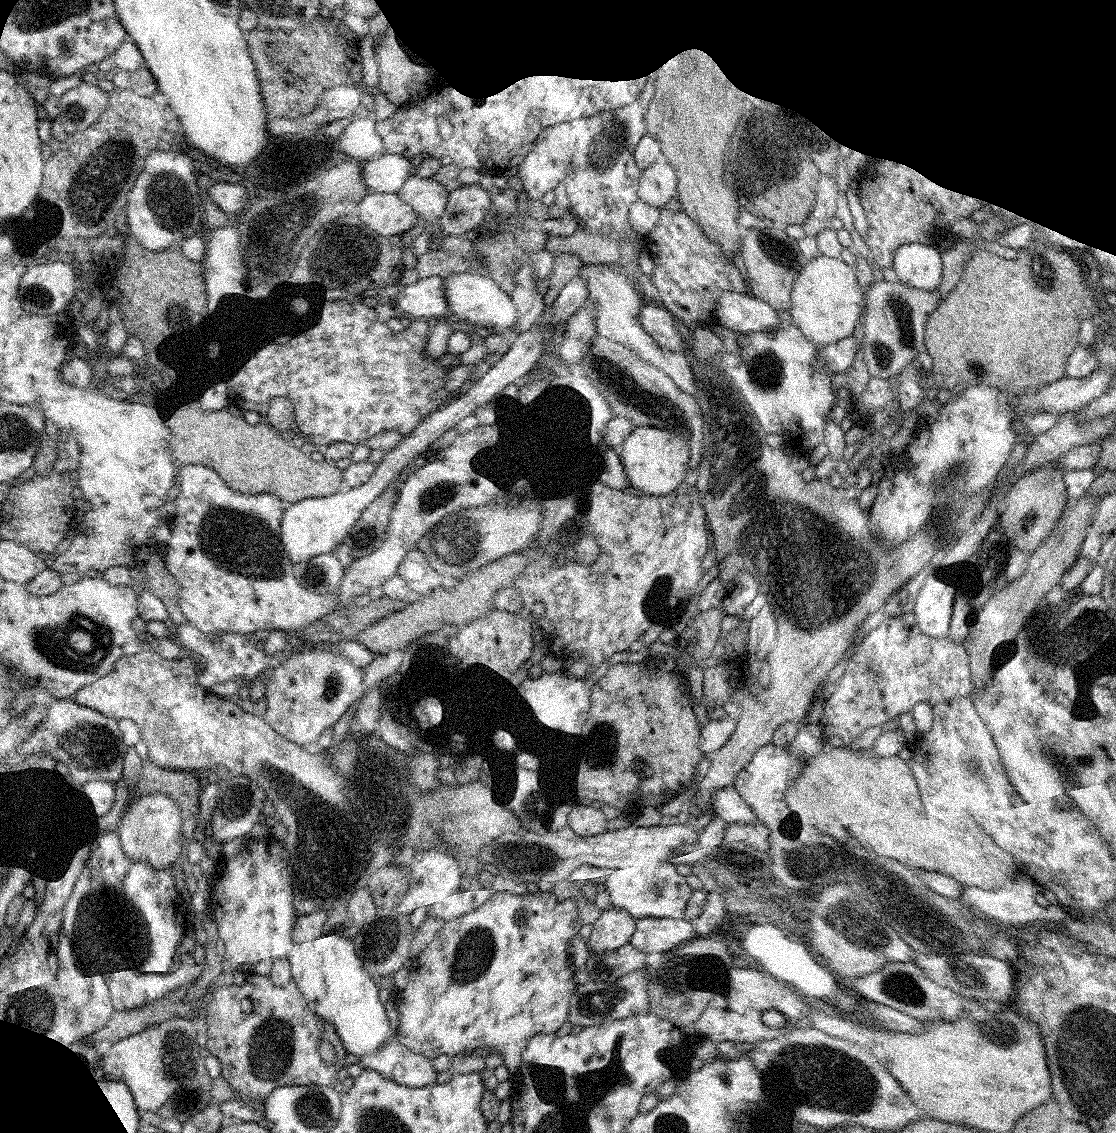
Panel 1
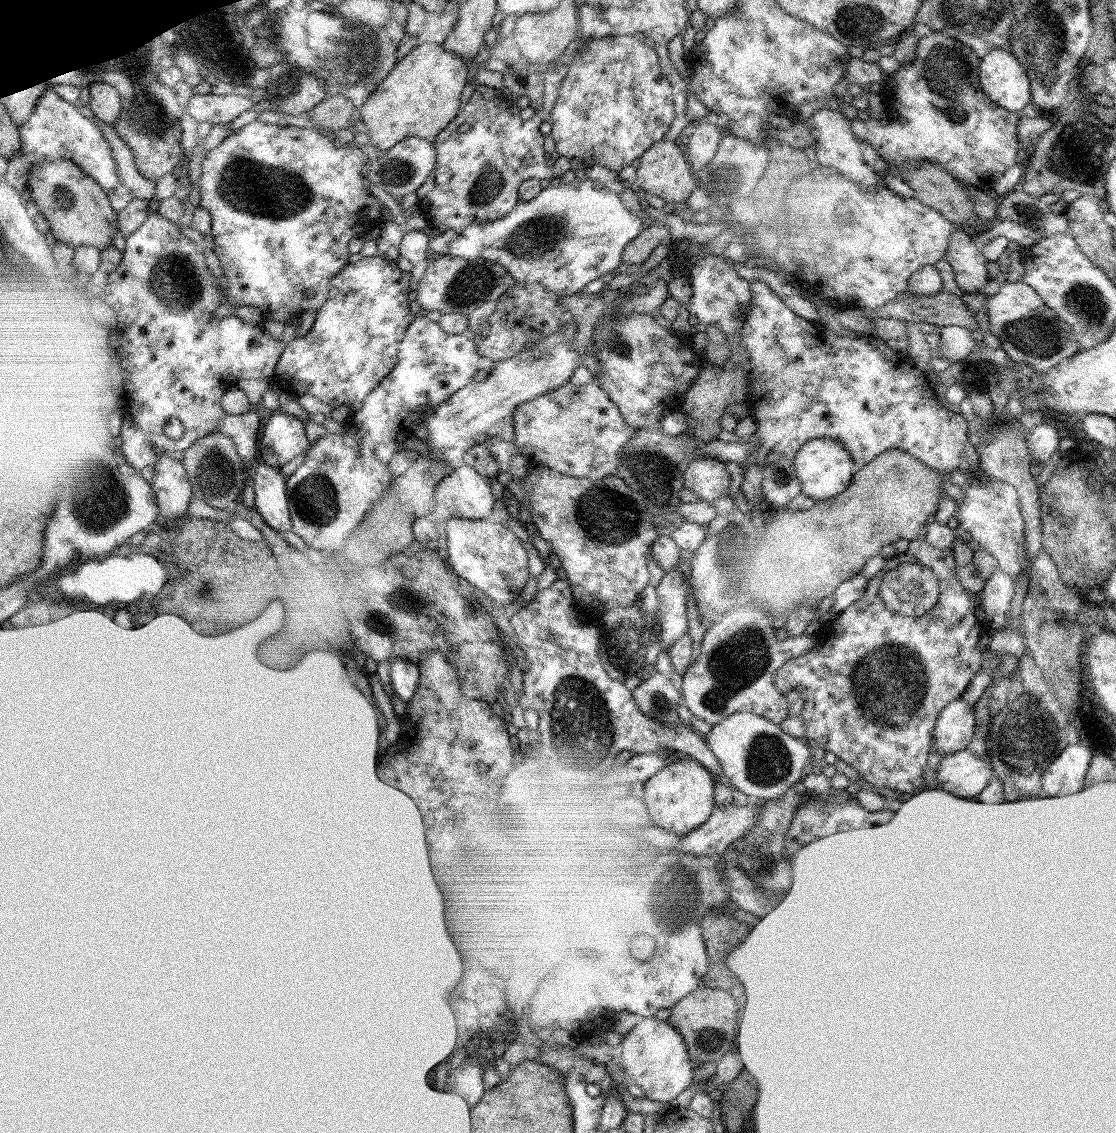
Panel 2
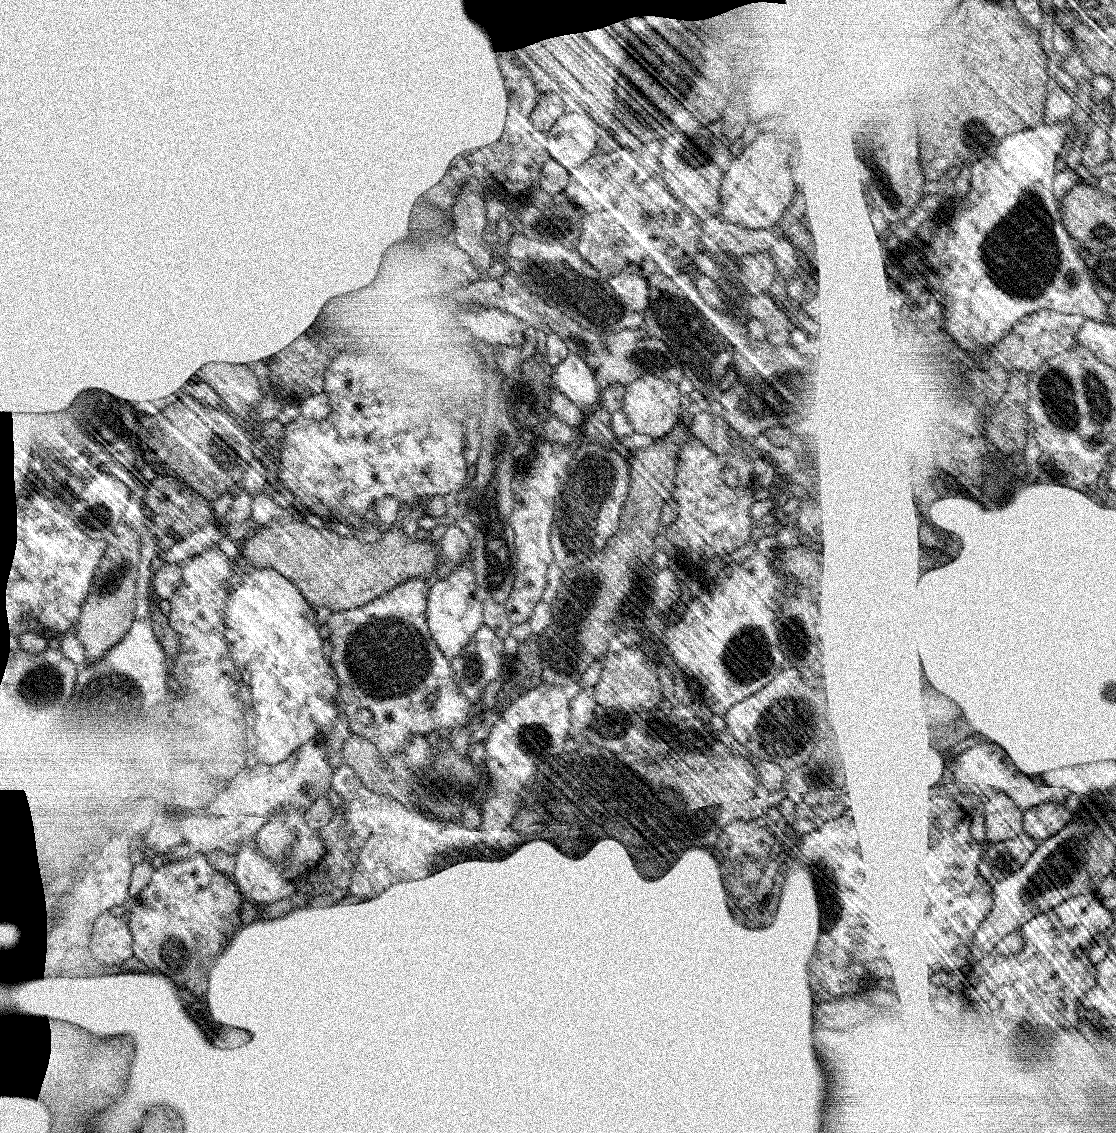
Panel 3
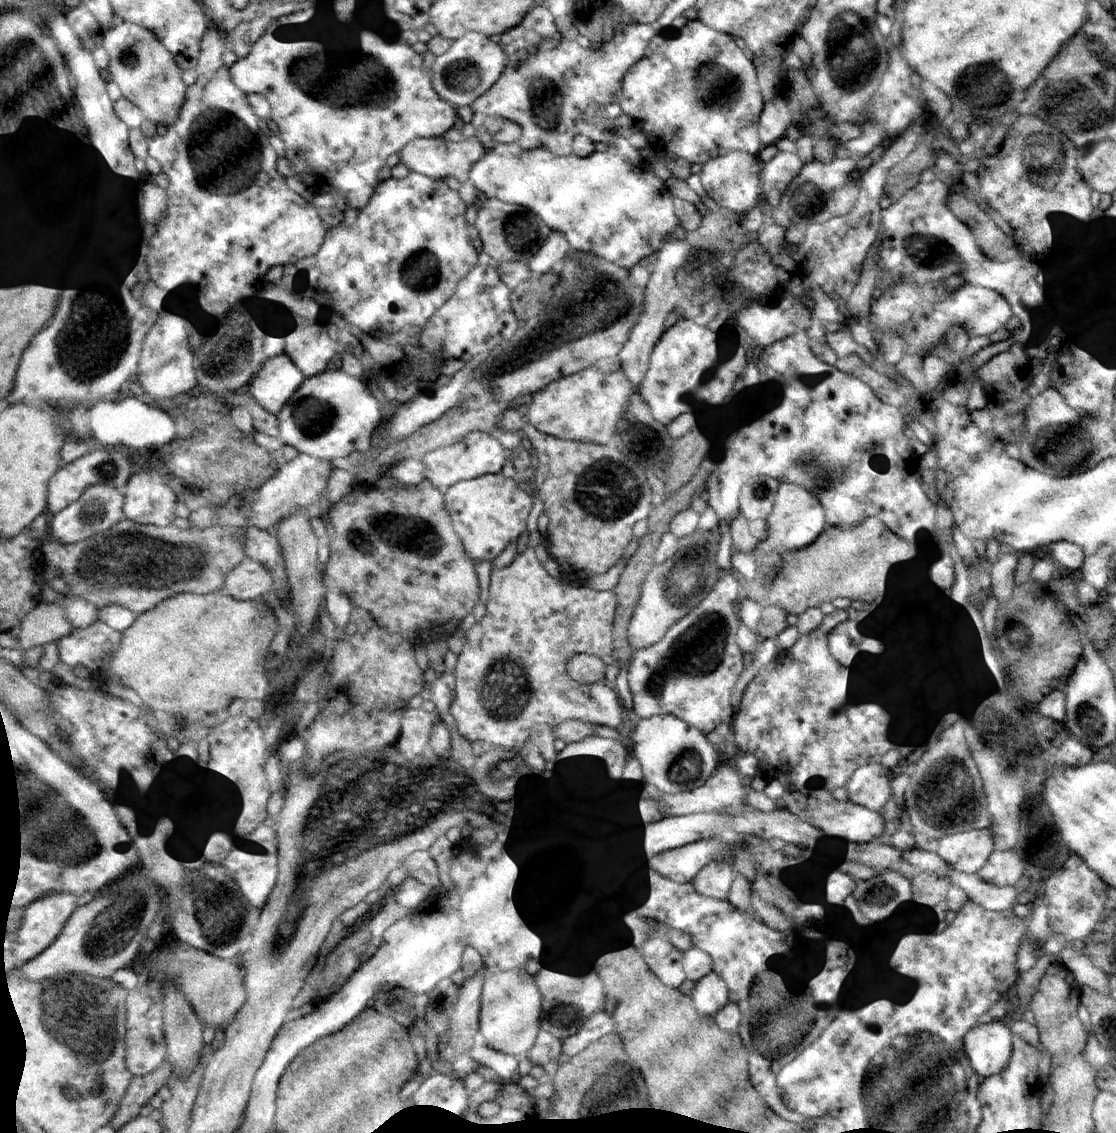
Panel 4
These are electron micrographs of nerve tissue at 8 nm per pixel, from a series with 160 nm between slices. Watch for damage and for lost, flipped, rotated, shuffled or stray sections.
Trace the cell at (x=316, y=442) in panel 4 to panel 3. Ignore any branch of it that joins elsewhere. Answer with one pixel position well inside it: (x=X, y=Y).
(x=986, y=770)

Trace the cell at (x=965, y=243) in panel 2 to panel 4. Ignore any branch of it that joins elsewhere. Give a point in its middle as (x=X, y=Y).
(x=1006, y=375)

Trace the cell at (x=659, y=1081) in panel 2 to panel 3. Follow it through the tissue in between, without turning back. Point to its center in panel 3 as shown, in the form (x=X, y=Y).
(x=757, y=191)

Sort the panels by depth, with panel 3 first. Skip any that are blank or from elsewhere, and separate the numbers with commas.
3, 1, 4, 2

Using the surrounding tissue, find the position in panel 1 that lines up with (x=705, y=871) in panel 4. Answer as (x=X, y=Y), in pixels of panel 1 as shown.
(x=608, y=299)

